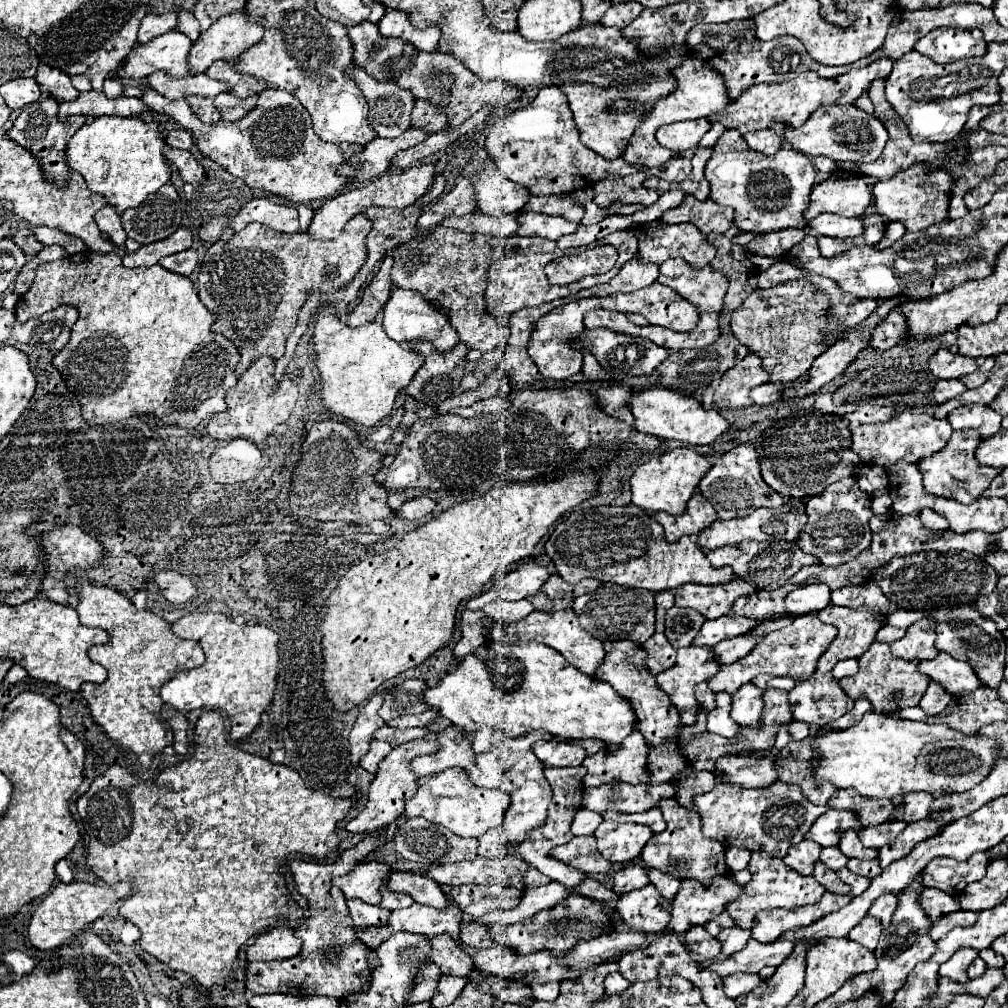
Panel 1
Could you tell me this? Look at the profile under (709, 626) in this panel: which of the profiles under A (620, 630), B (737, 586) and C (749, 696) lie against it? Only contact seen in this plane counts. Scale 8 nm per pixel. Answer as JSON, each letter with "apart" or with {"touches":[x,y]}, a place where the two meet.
{"A":"apart","B":{"touches":[717,618]},"C":"apart"}

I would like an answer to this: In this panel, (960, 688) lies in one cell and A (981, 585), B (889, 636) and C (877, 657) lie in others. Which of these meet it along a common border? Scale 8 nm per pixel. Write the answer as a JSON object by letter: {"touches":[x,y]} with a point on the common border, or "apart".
{"A":"apart","B":"apart","C":{"touches":[921,672]}}

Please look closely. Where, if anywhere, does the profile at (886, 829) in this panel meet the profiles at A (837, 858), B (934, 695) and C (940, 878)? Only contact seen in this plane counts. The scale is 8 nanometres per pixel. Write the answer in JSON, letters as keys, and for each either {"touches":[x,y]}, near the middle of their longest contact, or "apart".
{"A":"apart","B":"apart","C":"apart"}

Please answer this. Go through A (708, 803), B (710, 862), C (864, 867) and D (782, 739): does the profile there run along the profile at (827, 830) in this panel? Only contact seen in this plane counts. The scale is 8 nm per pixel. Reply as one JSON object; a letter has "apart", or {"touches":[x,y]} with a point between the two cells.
{"A":{"touches":[814,821]},"B":"apart","C":"apart","D":"apart"}

